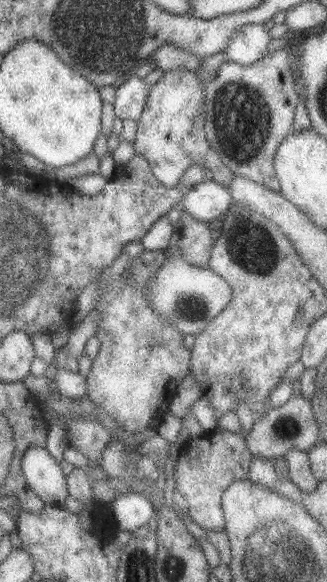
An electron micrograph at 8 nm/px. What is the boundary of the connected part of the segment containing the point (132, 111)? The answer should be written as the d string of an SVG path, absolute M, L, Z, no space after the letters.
M131 75L127 80L114 87L112 99L112 113L114 118L121 120L137 120L144 108L149 84L142 81L136 75Z

